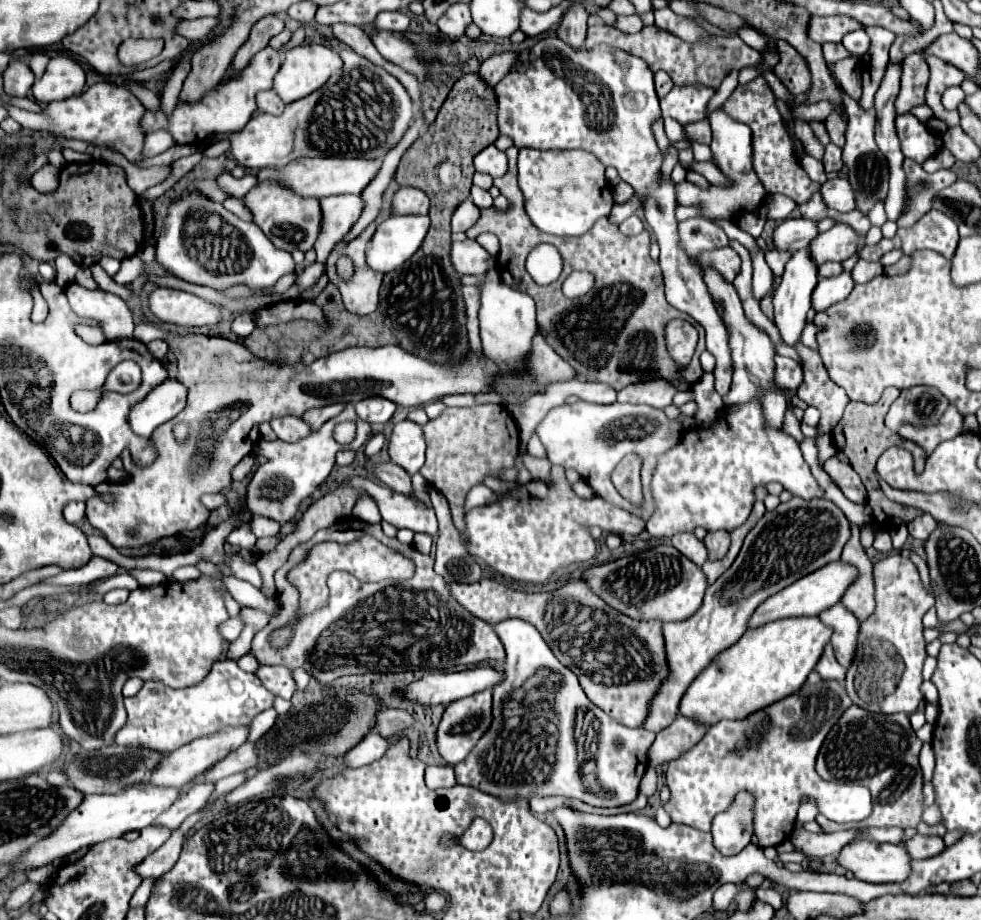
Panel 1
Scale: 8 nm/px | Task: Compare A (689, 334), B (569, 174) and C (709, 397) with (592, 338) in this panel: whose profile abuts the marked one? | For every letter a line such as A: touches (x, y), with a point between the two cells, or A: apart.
A: touches (666, 343)
B: touches (530, 219)
C: touches (698, 380)

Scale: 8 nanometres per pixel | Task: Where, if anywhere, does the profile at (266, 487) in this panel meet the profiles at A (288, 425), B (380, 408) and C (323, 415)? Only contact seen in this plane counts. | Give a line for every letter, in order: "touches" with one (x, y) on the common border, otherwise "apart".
A: touches (296, 442)
B: touches (361, 419)
C: touches (330, 418)

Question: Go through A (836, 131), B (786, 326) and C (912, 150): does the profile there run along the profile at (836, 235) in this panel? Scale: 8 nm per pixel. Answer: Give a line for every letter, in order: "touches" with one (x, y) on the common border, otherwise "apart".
A: apart
B: touches (811, 258)
C: apart

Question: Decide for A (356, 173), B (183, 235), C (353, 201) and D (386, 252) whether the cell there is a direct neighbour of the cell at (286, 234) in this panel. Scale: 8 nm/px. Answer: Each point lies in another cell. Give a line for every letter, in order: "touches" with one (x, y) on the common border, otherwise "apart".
A: touches (290, 188)
B: touches (269, 238)
C: touches (320, 225)
D: apart

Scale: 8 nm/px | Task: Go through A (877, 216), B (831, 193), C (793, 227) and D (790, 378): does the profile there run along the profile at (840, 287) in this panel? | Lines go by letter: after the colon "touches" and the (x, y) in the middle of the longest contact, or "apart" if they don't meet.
A: apart
B: apart
C: apart
D: apart

